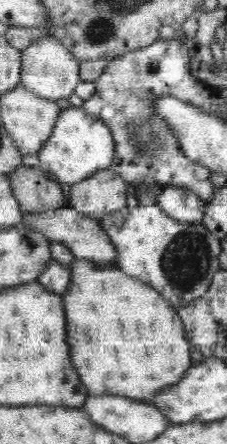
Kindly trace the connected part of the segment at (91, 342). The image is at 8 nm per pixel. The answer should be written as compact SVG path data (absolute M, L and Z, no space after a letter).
M77 259L69 266L72 267L72 272L74 272L74 279L69 285L67 292L63 295L64 306L66 306L68 343L70 343L70 349L72 349L74 353L78 353L78 355L72 355L72 359L74 359L74 363L82 369L82 379L88 381L88 383L84 383L84 385L88 387L90 395L92 395L92 397L98 397L98 395L124 395L124 397L132 397L132 399L136 399L137 401L142 399L144 402L152 403L156 395L160 395L164 389L170 388L170 385L173 386L180 382L182 377L192 368L192 345L187 340L185 325L183 324L182 318L178 315L177 309L150 284L128 276L119 268L99 269L99 267L93 267L88 261L80 261Z

